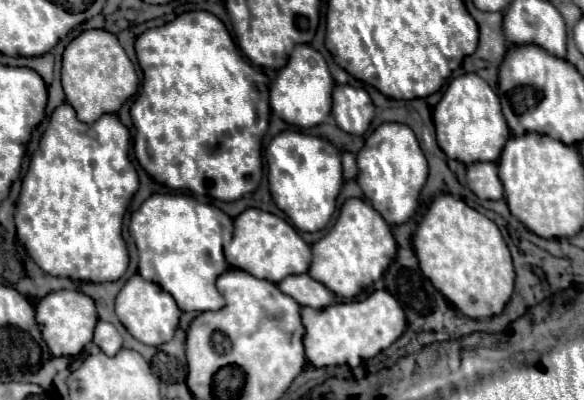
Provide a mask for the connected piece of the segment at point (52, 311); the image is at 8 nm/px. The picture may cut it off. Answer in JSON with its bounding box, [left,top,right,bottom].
[37,290,97,356]

